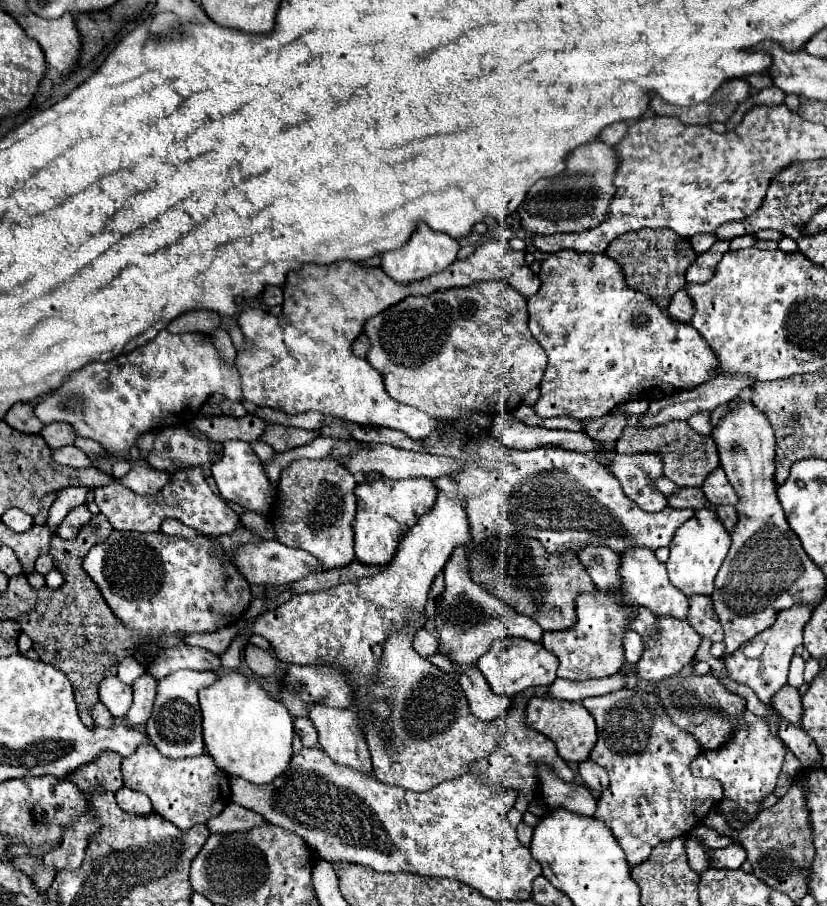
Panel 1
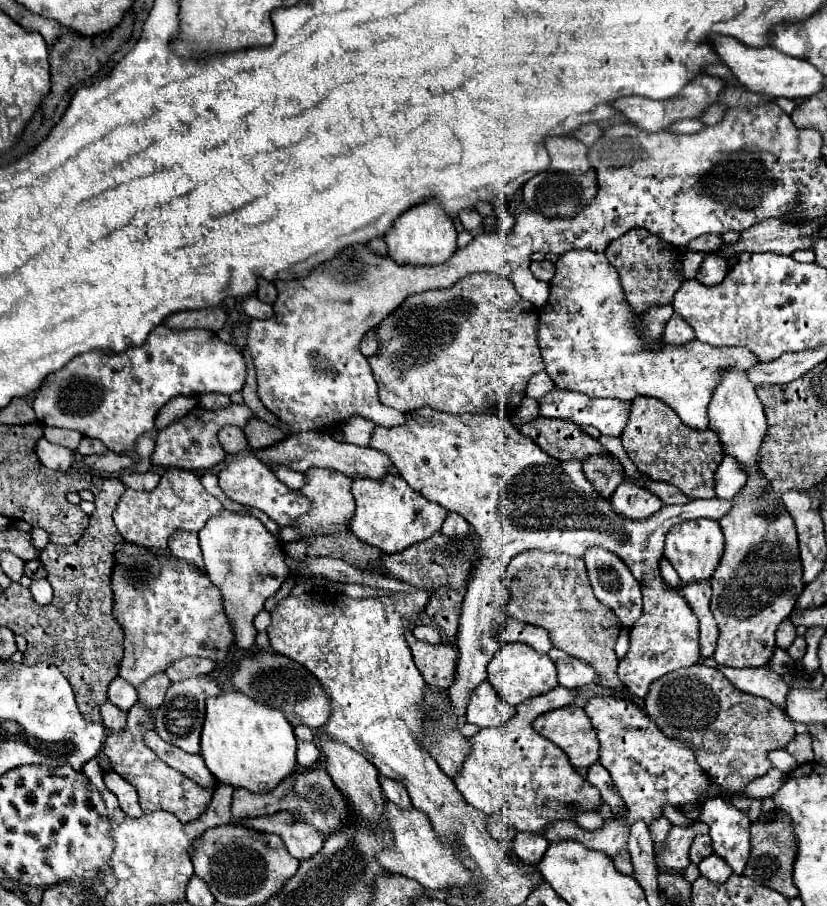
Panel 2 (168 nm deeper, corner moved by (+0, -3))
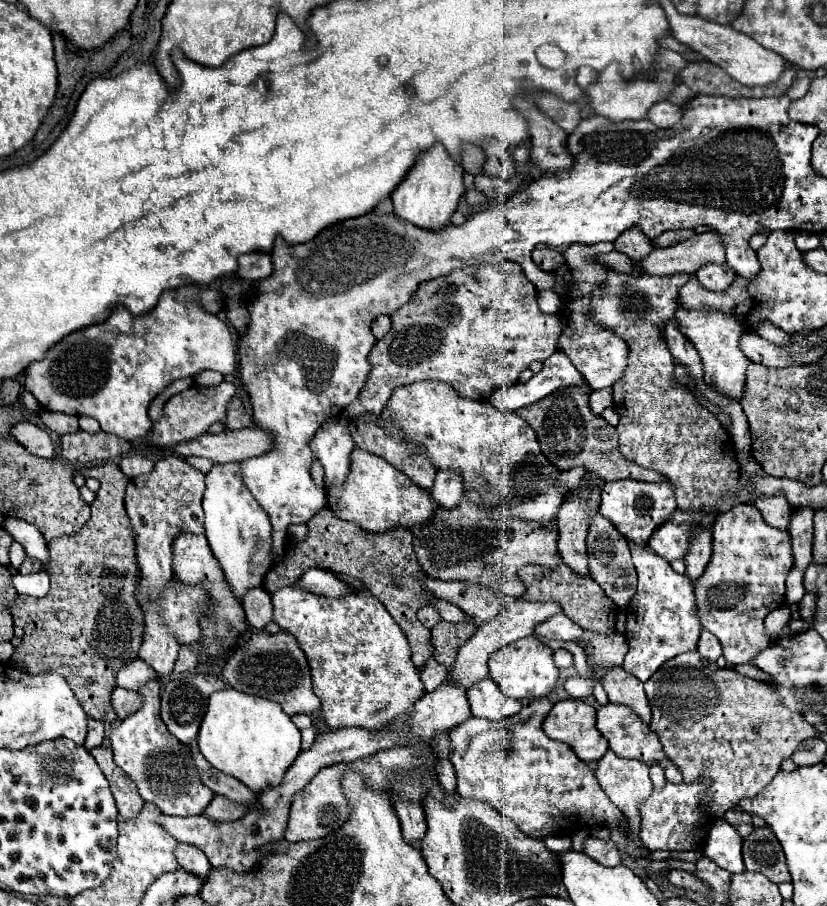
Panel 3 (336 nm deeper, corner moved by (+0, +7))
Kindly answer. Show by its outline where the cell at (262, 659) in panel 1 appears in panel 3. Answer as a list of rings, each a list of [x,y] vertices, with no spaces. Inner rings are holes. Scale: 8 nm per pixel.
[[[216,464],[206,474],[204,492],[204,534],[212,548],[212,554],[224,570],[226,582],[232,594],[242,602],[250,588],[260,588],[266,574],[274,568],[272,556],[272,524],[268,514],[260,508],[250,490],[238,476],[238,464]]]

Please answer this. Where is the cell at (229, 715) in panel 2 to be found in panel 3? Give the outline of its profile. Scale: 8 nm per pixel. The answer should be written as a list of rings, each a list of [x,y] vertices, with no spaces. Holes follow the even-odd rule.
[[[226,688],[210,696],[198,732],[198,748],[216,770],[238,778],[254,794],[260,794],[264,788],[280,784],[280,778],[300,754],[300,730],[280,704]]]

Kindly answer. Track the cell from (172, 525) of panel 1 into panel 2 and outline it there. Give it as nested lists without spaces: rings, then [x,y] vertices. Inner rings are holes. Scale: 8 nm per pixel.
[[[178,532],[176,536],[172,536],[170,554],[178,560],[184,560],[184,562],[200,568],[200,572],[204,572],[204,560],[200,554],[200,544],[198,544],[196,532]]]

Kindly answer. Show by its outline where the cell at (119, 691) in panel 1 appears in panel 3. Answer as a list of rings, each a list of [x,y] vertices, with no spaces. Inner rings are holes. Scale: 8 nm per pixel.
[[[136,658],[134,662],[120,668],[120,672],[116,674],[116,686],[126,688],[126,690],[138,690],[150,678],[156,678],[156,672],[152,672],[152,668],[144,660]]]

